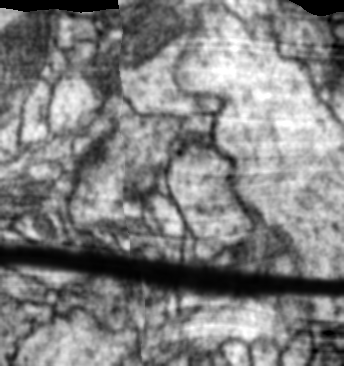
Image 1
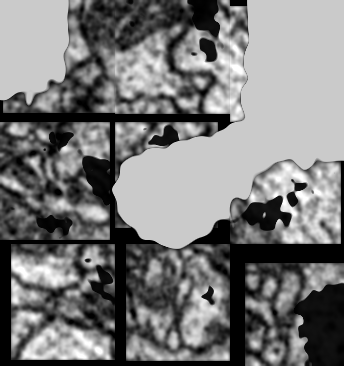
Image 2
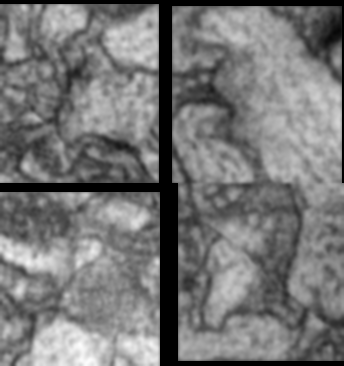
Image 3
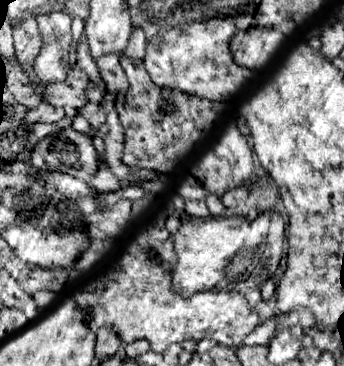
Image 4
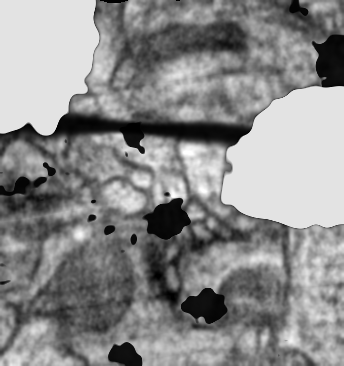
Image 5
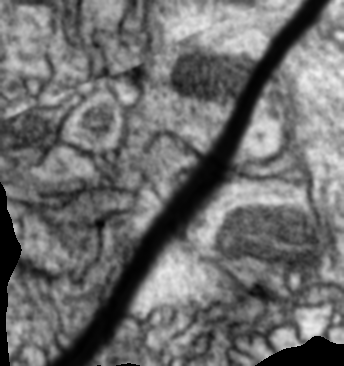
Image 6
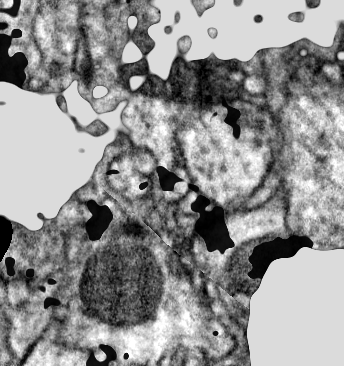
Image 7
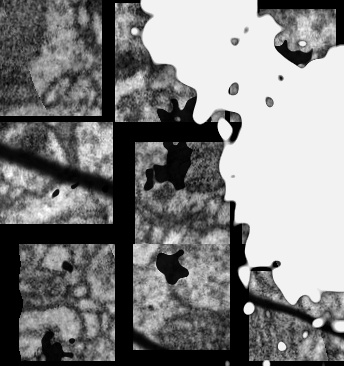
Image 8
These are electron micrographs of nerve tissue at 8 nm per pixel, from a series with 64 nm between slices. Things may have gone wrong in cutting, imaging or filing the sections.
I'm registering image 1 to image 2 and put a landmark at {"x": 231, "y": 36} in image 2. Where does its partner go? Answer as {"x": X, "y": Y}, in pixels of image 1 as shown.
{"x": 253, "y": 38}

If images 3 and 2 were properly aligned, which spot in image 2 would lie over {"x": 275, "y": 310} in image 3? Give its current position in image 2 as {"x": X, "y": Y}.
{"x": 257, "y": 350}

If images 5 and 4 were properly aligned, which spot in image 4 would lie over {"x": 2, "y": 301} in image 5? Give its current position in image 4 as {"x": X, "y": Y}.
{"x": 31, "y": 304}

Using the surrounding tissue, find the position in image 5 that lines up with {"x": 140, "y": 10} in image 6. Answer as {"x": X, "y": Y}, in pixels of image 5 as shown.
{"x": 134, "y": 60}

